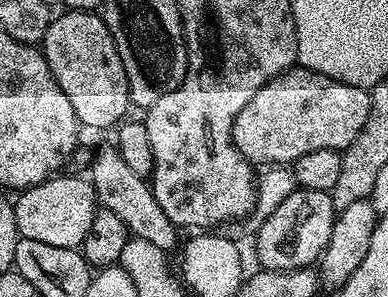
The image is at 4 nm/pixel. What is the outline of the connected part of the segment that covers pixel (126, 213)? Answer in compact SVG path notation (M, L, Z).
M114 144L103 145L97 153L94 152L90 162L89 180L96 191L98 204L119 216L133 237L150 241L164 253L171 252L173 247L176 248L175 237L179 235L177 227L163 214L148 180L128 168Z

